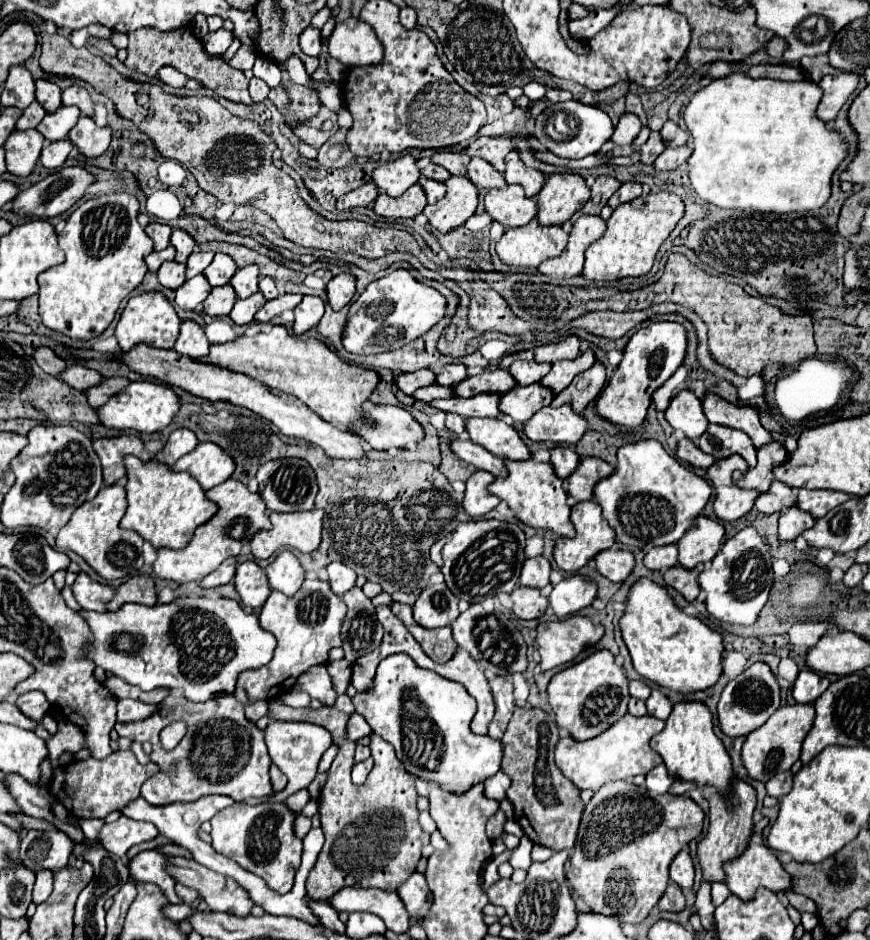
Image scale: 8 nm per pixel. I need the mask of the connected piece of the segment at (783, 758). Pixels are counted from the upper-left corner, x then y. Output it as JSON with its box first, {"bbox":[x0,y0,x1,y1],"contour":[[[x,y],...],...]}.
{"bbox":[742,704,816,782],"contour":[[[792,704],[778,708],[764,726],[748,734],[744,746],[742,746],[742,760],[748,768],[748,774],[756,780],[768,782],[774,774],[790,770],[792,764],[800,758],[800,748],[806,738],[806,734],[812,728],[812,722],[816,718],[816,710],[812,704]]]}

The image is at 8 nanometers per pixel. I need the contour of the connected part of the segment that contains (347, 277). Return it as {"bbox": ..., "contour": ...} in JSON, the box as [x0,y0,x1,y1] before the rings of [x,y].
{"bbox":[326,272,356,310],"contour":[[[342,272],[338,276],[334,276],[328,286],[326,286],[326,292],[328,292],[328,302],[334,310],[340,310],[344,308],[354,292],[356,292],[356,278],[350,274],[350,272]]]}

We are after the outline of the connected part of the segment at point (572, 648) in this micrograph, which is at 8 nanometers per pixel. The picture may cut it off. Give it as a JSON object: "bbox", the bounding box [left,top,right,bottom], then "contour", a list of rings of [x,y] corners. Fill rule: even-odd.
{"bbox":[536,614,604,672],"contour":[[[580,614],[554,622],[540,622],[536,630],[536,650],[544,672],[574,660],[586,646],[596,644],[604,634],[602,626],[594,626],[590,618]]]}

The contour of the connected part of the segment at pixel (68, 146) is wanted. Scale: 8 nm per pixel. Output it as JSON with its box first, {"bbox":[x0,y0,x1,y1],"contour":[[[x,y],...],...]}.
{"bbox":[40,138,72,170],"contour":[[[68,138],[64,142],[46,142],[40,154],[40,162],[50,170],[58,170],[66,162],[70,150],[72,150],[72,142]]]}

